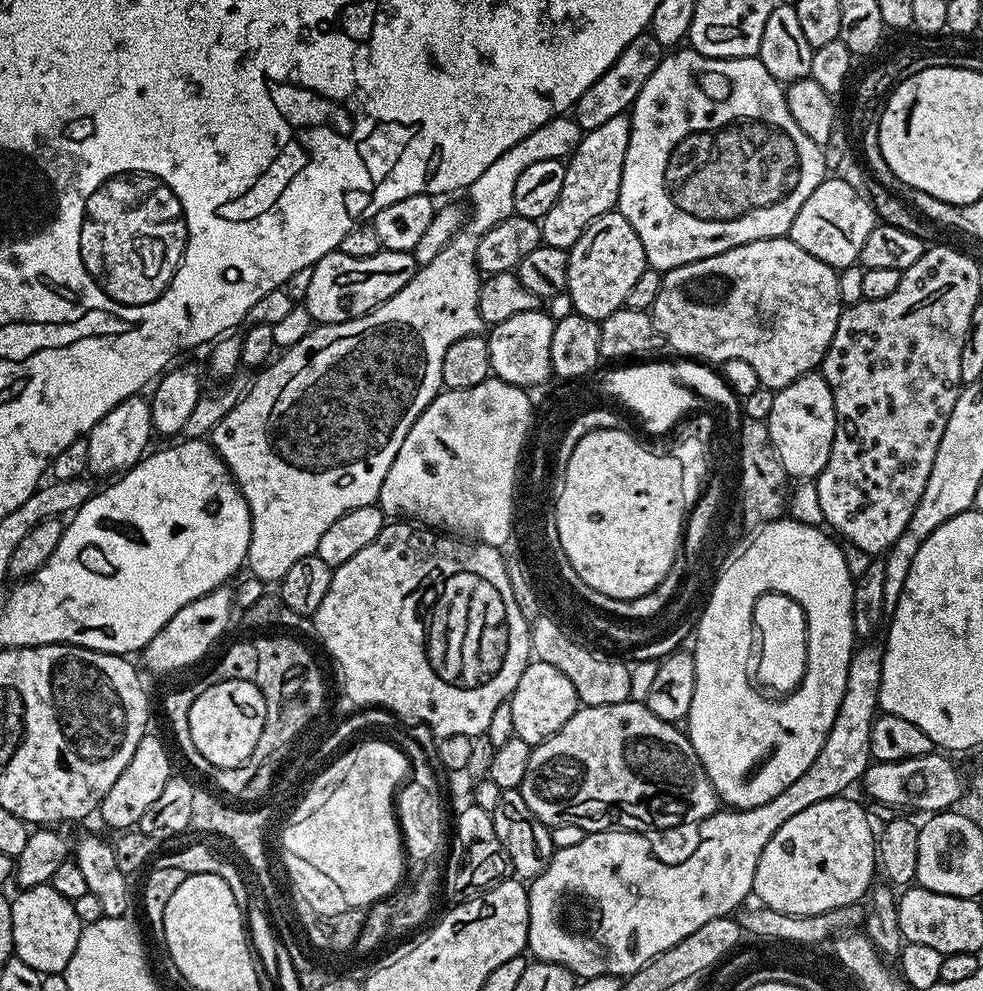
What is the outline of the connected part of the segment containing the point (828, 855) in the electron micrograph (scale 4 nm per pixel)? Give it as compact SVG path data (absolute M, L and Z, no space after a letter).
M847 795L835 796L814 806L806 806L794 814L766 842L762 858L758 858L758 870L754 874L752 891L763 907L773 908L791 916L813 916L842 906L859 904L867 897L878 876L877 833L868 820L868 812L856 800Z

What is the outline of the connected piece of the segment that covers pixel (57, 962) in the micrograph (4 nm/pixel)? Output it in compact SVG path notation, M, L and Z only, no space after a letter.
M51 883L17 891L12 900L12 950L15 959L34 966L42 974L60 974L74 958L81 922L71 900L62 898Z

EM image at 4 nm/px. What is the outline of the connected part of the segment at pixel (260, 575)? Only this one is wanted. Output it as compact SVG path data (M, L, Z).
M504 152L497 160L490 162L490 166L486 166L486 170L482 170L482 174L478 174L478 178L466 192L466 196L472 199L470 219L467 221L466 230L461 230L440 251L438 258L434 258L434 262L417 267L416 277L406 286L402 286L402 290L398 290L398 294L394 294L386 302L382 302L374 311L367 312L365 316L359 316L350 322L322 324L313 327L312 332L306 334L306 338L302 338L302 342L298 342L293 348L287 349L281 355L284 356L281 360L279 358L273 359L257 375L261 376L256 381L254 379L251 381L248 391L236 403L234 410L230 410L230 414L226 414L226 418L222 418L222 422L218 422L218 426L214 426L214 430L210 434L210 443L216 449L216 453L226 462L226 466L232 471L232 477L236 479L236 485L240 487L240 492L248 500L248 509L252 515L252 537L248 547L246 568L247 571L252 571L258 579L279 582L286 574L286 570L290 570L290 566L294 566L294 562L298 562L298 558L306 558L315 553L318 538L322 538L322 534L326 534L326 526L330 526L330 522L338 522L338 518L342 518L342 514L346 514L358 506L376 504L379 501L382 482L390 470L390 462L394 462L402 442L406 442L406 434L410 434L410 426L414 426L414 422L426 410L426 406L430 406L432 399L439 396L442 391L442 358L446 358L446 350L450 350L450 346L454 346L454 342L458 342L458 338L477 335L485 327L484 320L480 317L478 310L482 273L476 267L476 242L483 232L490 230L498 222L513 215L514 185L518 182L518 174L522 174L522 170L526 170L526 162L522 158L518 158L518 160L520 162L512 164L512 158Z

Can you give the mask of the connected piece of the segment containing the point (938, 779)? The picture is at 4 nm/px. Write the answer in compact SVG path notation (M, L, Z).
M931 752L914 759L902 759L898 762L875 761L871 763L860 784L875 803L886 804L891 808L914 808L923 814L935 814L951 809L962 796L964 786L957 768L943 753Z

